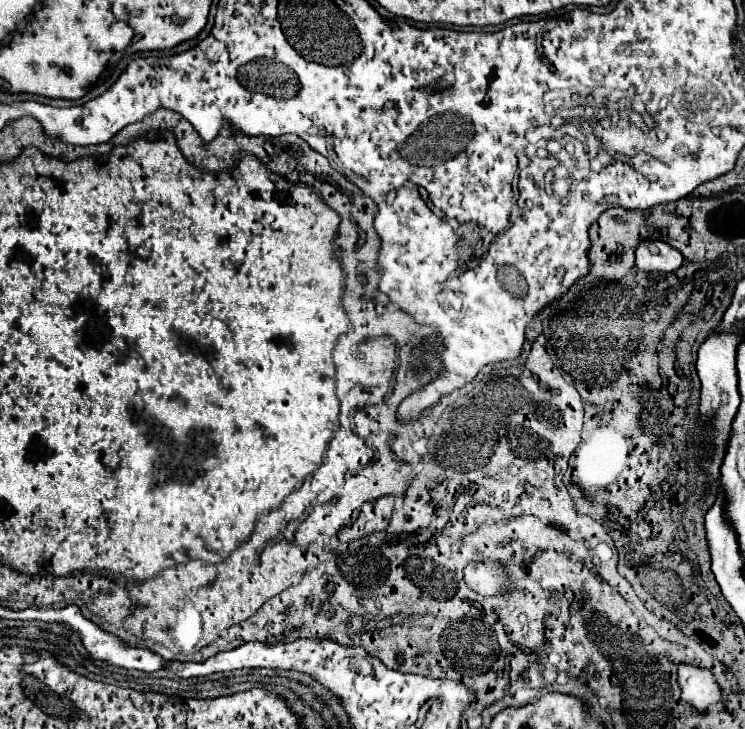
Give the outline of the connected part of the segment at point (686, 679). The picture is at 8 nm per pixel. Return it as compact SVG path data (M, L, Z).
M680 665L678 683L682 687L682 701L690 703L698 711L704 711L710 705L722 701L720 689L718 689L712 673L706 669L698 669L692 665Z

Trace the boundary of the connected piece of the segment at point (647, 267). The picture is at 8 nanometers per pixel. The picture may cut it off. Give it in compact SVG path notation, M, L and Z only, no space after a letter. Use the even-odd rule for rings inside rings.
M662 241L640 243L636 249L636 267L646 273L674 273L682 263L682 253Z

